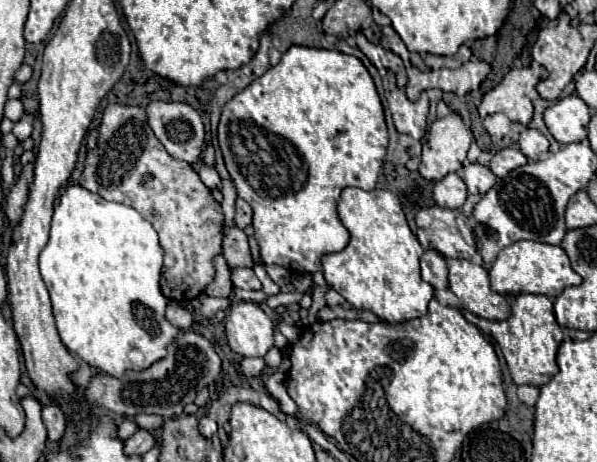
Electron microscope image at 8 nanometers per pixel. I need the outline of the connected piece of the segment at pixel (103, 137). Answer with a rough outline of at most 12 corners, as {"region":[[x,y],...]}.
{"region":[[109,104],[79,182],[135,208],[163,248],[161,292],[215,276],[221,206],[167,156],[143,108]]}

